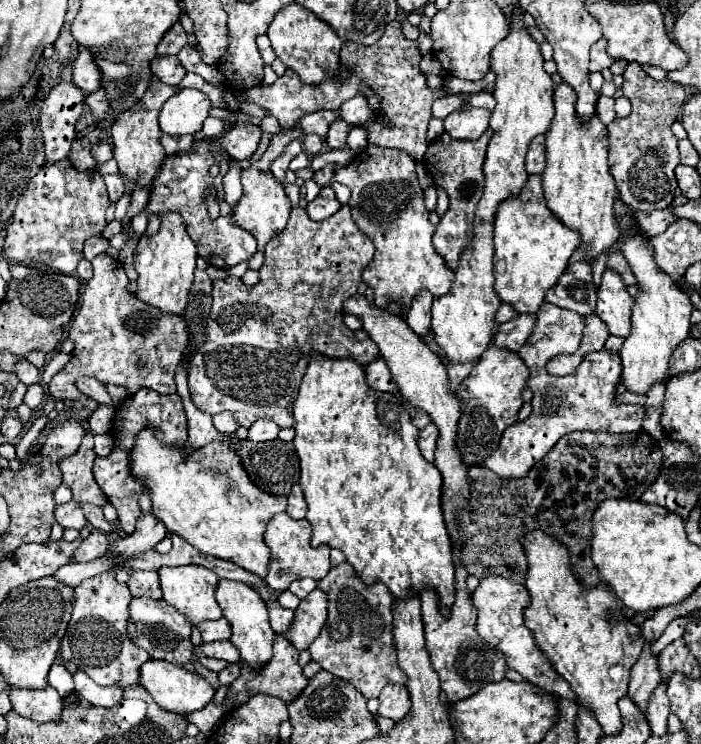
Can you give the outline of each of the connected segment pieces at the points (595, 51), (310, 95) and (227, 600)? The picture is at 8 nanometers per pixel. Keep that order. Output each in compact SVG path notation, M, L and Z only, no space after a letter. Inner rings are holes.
M601 38L591 46L591 62L589 62L589 72L599 72L603 68L609 68L613 64L611 56L607 56L607 40Z
M395 20L387 24L385 34L379 38L379 42L371 48L363 44L353 44L351 40L343 44L339 66L341 70L321 82L321 84L303 84L291 68L285 70L281 78L277 78L271 86L257 84L255 88L247 88L245 100L253 100L257 106L261 106L267 116L273 116L279 120L279 126L283 130L293 128L297 118L315 112L315 110L339 110L343 102L355 96L367 96L367 106L371 108L373 116L367 120L367 124L361 124L361 128L367 130L367 142L379 148L403 148L409 152L415 160L421 160L427 150L427 124L431 120L431 104L435 98L441 96L441 92L433 94L427 84L425 76L419 70L421 54L417 50L417 42L407 40L401 34L401 24Z
M219 580L219 586L215 590L215 598L223 610L223 616L229 620L231 628L233 628L233 636L231 642L237 646L241 660L251 664L253 668L259 668L261 664L265 664L271 654L273 654L273 638L275 632L269 626L269 618L267 618L267 606L261 600L261 596L247 584L243 582L235 582L235 580Z

